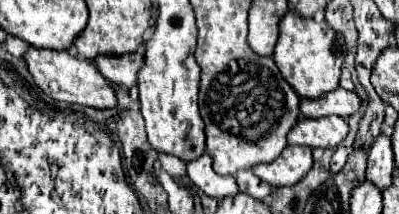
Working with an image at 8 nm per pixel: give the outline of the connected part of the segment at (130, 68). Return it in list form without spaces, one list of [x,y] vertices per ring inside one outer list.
[[[122,54],[122,56],[96,56],[94,66],[112,84],[134,86],[138,80],[138,68],[142,68],[142,54]]]

